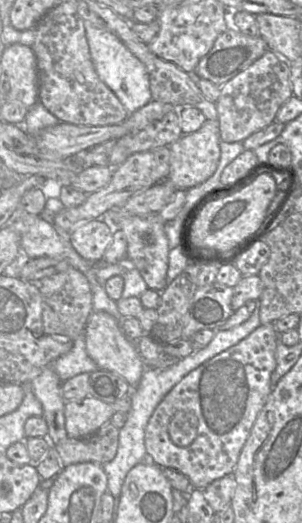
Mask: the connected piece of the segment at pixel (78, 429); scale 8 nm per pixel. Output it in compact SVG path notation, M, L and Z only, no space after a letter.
M92 397L66 401L64 415L67 436L83 438L92 435L110 422L114 413L112 405Z

